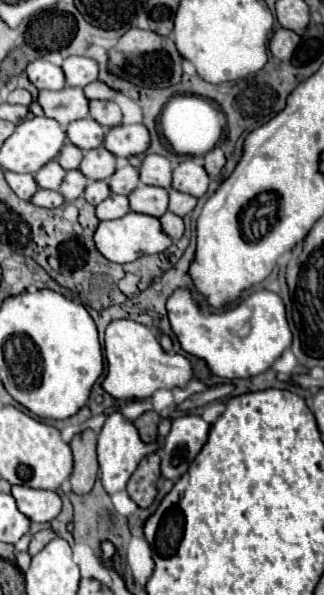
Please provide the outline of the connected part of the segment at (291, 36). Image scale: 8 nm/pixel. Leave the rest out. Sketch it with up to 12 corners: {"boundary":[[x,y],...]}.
{"boundary":[[279,27],[269,41],[271,55],[291,59],[301,37]]}

